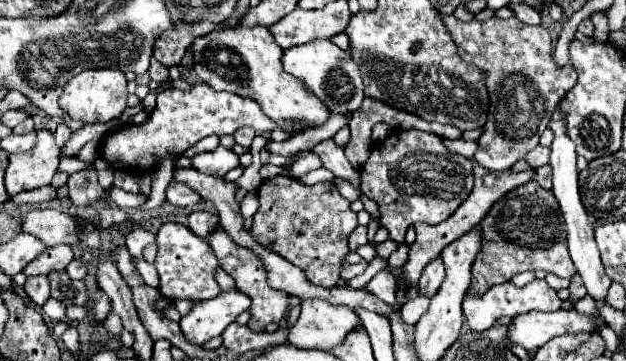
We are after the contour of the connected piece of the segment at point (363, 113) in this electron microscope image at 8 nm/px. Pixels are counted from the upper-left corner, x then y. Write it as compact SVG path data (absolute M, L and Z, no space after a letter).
M365 98L363 104L361 104L361 108L353 112L353 118L351 118L351 122L349 122L351 138L349 138L347 146L345 146L345 156L347 156L347 160L349 160L357 170L359 170L359 168L363 166L363 162L369 158L369 152L371 152L371 128L373 128L377 122L385 122L385 124L389 124L391 128L401 128L401 130L415 128L415 130L435 132L435 134L439 134L439 136L443 136L443 138L447 138L447 140L457 140L457 138L463 136L463 132L461 132L459 128L455 128L455 126L439 124L439 122L427 122L427 120L423 120L423 118L419 118L419 116L405 114L405 112L401 112L401 110L397 110L397 108L391 108L391 106L383 104L383 102L375 102L375 100Z

